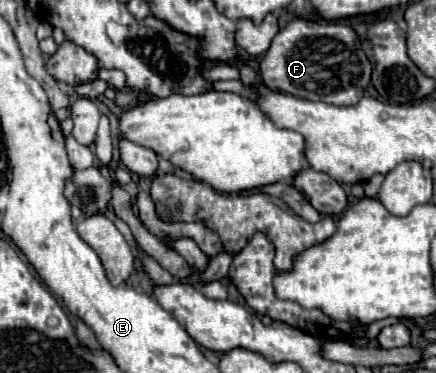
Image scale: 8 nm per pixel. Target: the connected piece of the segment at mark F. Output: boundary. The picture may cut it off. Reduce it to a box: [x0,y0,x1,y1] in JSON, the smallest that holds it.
[260,19,372,105]

